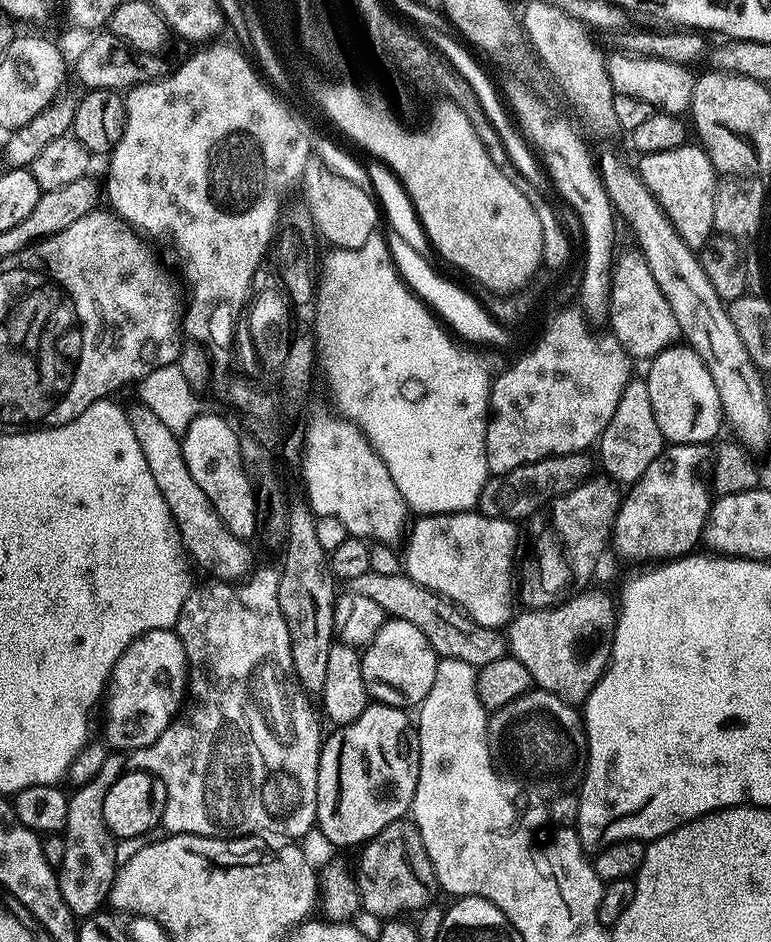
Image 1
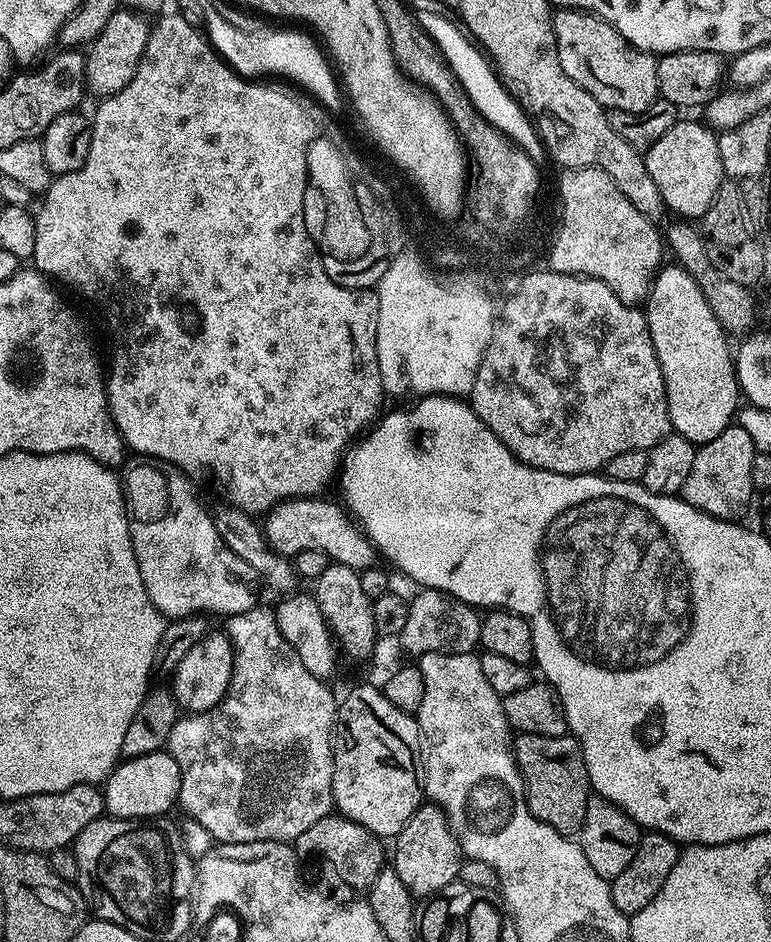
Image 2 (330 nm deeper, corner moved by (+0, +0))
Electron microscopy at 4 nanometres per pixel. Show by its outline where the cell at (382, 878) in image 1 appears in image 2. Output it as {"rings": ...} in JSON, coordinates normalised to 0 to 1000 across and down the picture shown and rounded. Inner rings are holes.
{"rings":[[[428,864],[423,868],[412,868],[402,881],[387,885],[381,899],[390,910],[399,909],[405,903],[422,909],[425,917],[457,943],[476,945],[482,942],[485,932],[501,920],[498,913],[499,893],[486,887],[475,877],[464,877],[464,873],[450,870],[447,866]]]}

